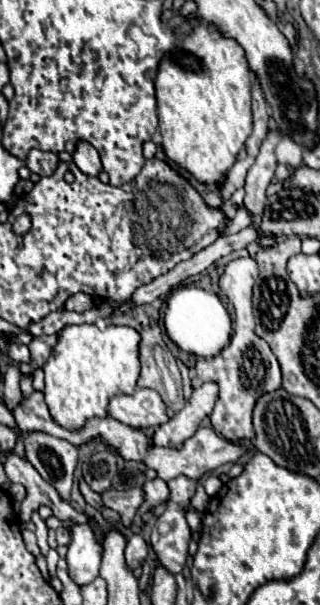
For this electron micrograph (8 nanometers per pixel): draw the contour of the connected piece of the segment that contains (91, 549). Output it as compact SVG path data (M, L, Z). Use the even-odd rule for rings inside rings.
M57 517L47 519L49 529L67 527L71 531L71 545L67 551L67 565L69 575L77 585L87 585L99 575L103 547L97 541L89 523L75 523L75 521L59 521Z

